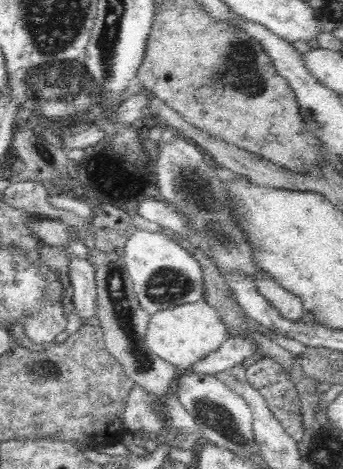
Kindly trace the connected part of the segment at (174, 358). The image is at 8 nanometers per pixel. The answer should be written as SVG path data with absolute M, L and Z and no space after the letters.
M204 299L196 303L167 307L153 313L147 323L146 343L160 358L177 367L179 372L184 372L203 355L220 347L228 336L226 324L219 312Z

